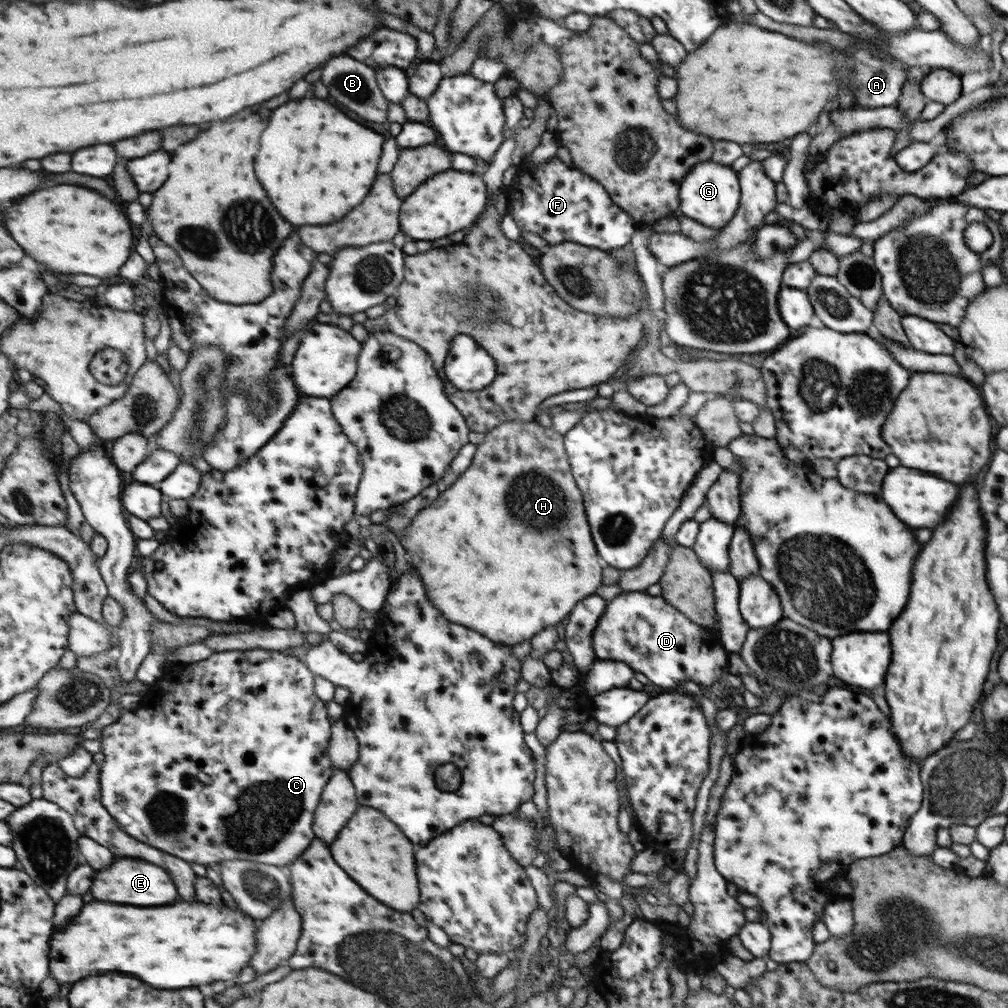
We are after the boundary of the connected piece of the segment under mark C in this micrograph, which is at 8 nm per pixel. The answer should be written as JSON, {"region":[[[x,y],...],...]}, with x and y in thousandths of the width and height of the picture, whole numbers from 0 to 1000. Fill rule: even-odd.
{"region":[[[252,643],[251,645],[227,645],[225,647],[217,646],[213,647],[213,649],[205,653],[205,655],[187,659],[175,658],[168,663],[165,669],[166,671],[164,671],[164,673],[160,673],[158,676],[158,681],[160,681],[160,683],[158,683],[158,688],[156,688],[156,694],[158,694],[158,698],[156,698],[156,706],[158,706],[158,708],[162,706],[162,708],[164,708],[164,714],[162,714],[162,712],[160,712],[160,714],[148,714],[148,716],[146,716],[146,720],[144,720],[144,712],[138,712],[138,703],[136,703],[134,706],[126,706],[123,704],[122,708],[118,710],[118,713],[103,721],[100,738],[101,746],[104,751],[99,768],[99,777],[101,778],[101,797],[103,798],[103,801],[112,809],[112,812],[116,813],[117,818],[127,828],[132,829],[132,831],[135,831],[136,833],[145,835],[158,843],[178,849],[178,851],[182,851],[182,853],[188,853],[188,855],[197,855],[197,857],[203,857],[203,859],[213,859],[213,857],[217,857],[217,855],[220,856],[221,854],[225,853],[243,852],[246,854],[255,854],[258,856],[270,857],[284,861],[290,855],[293,855],[297,850],[299,850],[303,843],[309,839],[309,835],[313,833],[313,827],[311,827],[311,812],[313,812],[316,797],[319,794],[320,785],[323,782],[324,777],[327,775],[332,763],[327,751],[327,745],[325,744],[329,731],[329,720],[331,718],[328,718],[326,715],[327,711],[326,708],[324,708],[324,698],[321,694],[317,694],[316,690],[313,688],[312,667],[307,661],[305,661],[302,653],[285,650],[285,647]],[[201,768],[203,768],[203,770],[207,770],[207,774],[209,774],[207,778],[199,774],[199,770],[201,770]]]}

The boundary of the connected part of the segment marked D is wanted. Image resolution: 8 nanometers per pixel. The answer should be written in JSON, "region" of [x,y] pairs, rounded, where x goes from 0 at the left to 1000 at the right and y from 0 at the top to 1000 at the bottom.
{"region":[[[616,586],[601,598],[588,624],[586,641],[592,654],[618,657],[650,681],[670,684],[680,676],[710,680],[721,663],[723,648],[704,623],[683,614],[654,590],[642,591],[639,586]]]}

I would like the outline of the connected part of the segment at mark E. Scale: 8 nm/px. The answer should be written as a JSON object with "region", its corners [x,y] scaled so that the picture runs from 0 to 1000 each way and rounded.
{"region":[[[122,850],[120,853],[116,853],[112,859],[108,859],[106,863],[96,865],[90,885],[96,893],[132,897],[132,899],[164,899],[164,897],[172,897],[178,893],[176,879],[170,873],[168,865],[160,859],[154,859],[154,857],[138,853],[138,851]]]}

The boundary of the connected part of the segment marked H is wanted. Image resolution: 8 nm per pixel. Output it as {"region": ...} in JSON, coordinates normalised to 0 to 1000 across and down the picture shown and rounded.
{"region":[[[542,418],[499,419],[498,422],[481,430],[479,438],[471,441],[469,455],[463,466],[436,490],[426,502],[417,506],[414,512],[408,515],[404,525],[400,525],[396,533],[392,533],[392,539],[396,539],[402,546],[402,553],[412,567],[420,573],[420,581],[424,581],[424,593],[428,593],[428,599],[438,607],[441,615],[457,619],[457,621],[467,621],[467,625],[475,625],[475,629],[479,629],[481,633],[496,637],[498,640],[511,641],[519,635],[525,636],[538,623],[557,617],[563,609],[565,609],[564,605],[568,605],[577,593],[590,587],[590,583],[597,578],[598,559],[590,546],[583,518],[580,516],[576,487],[572,484],[565,468],[561,437]]]}

